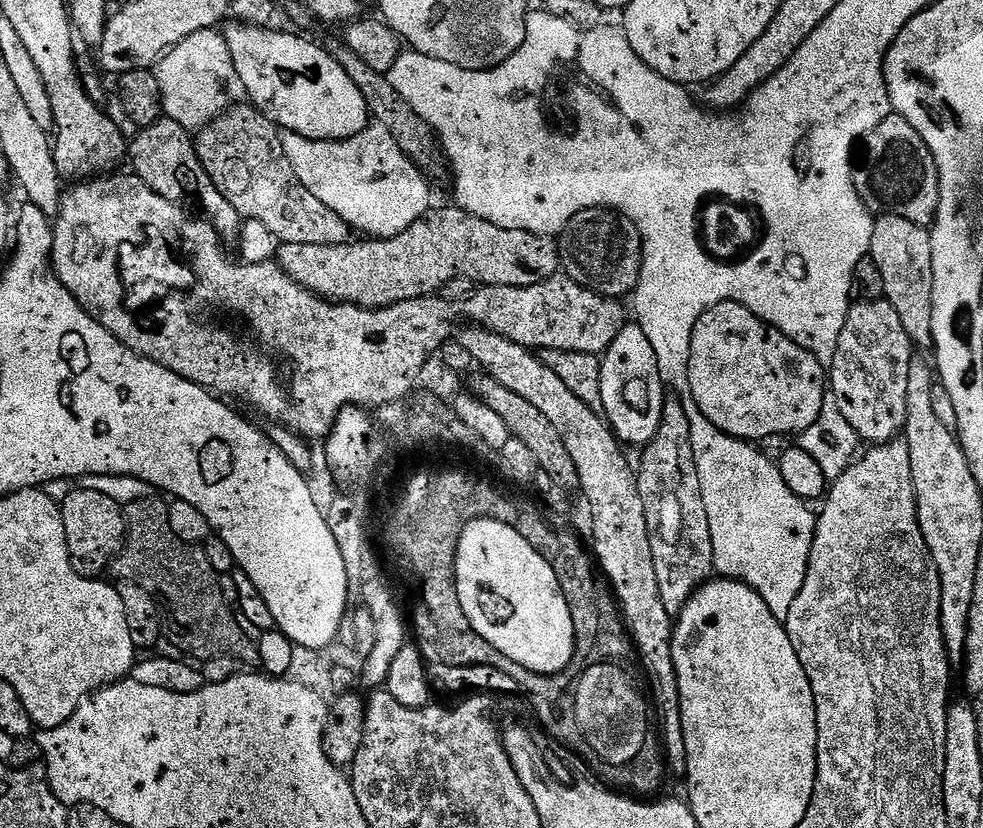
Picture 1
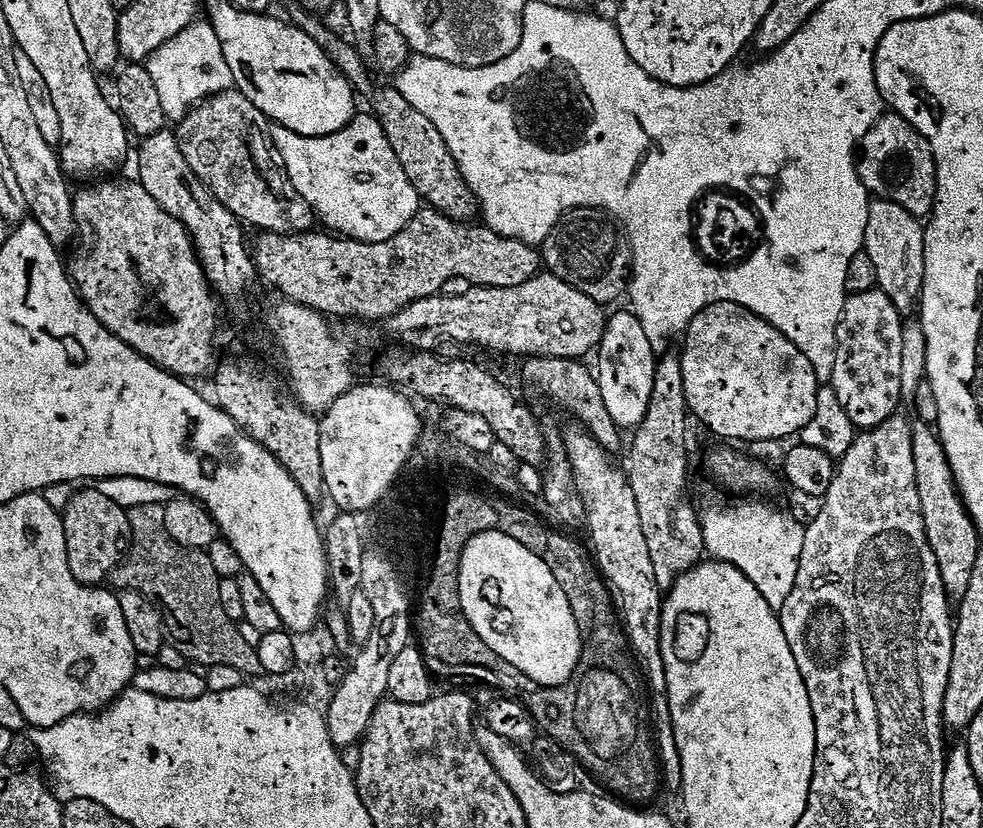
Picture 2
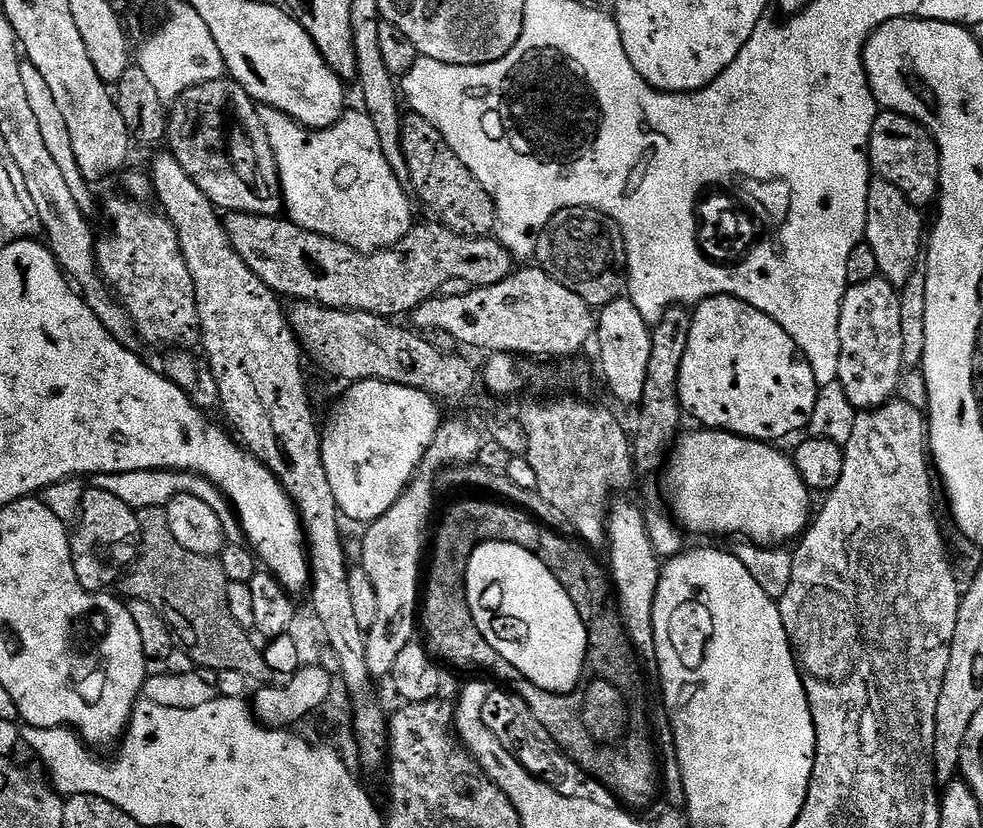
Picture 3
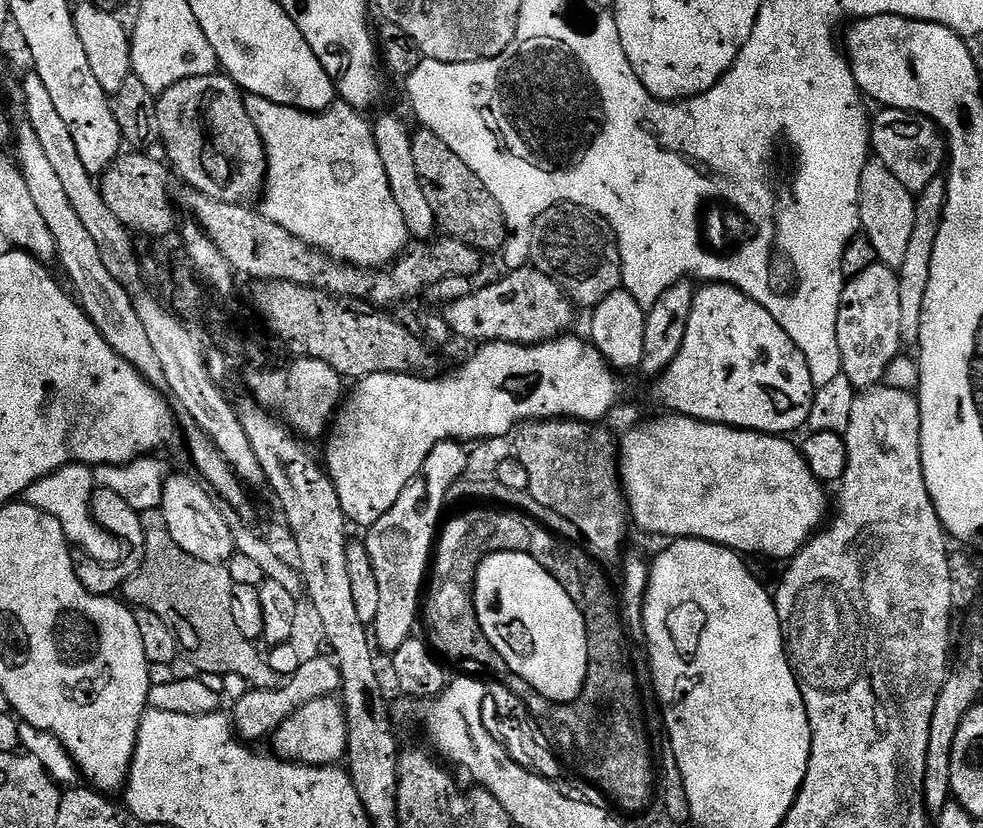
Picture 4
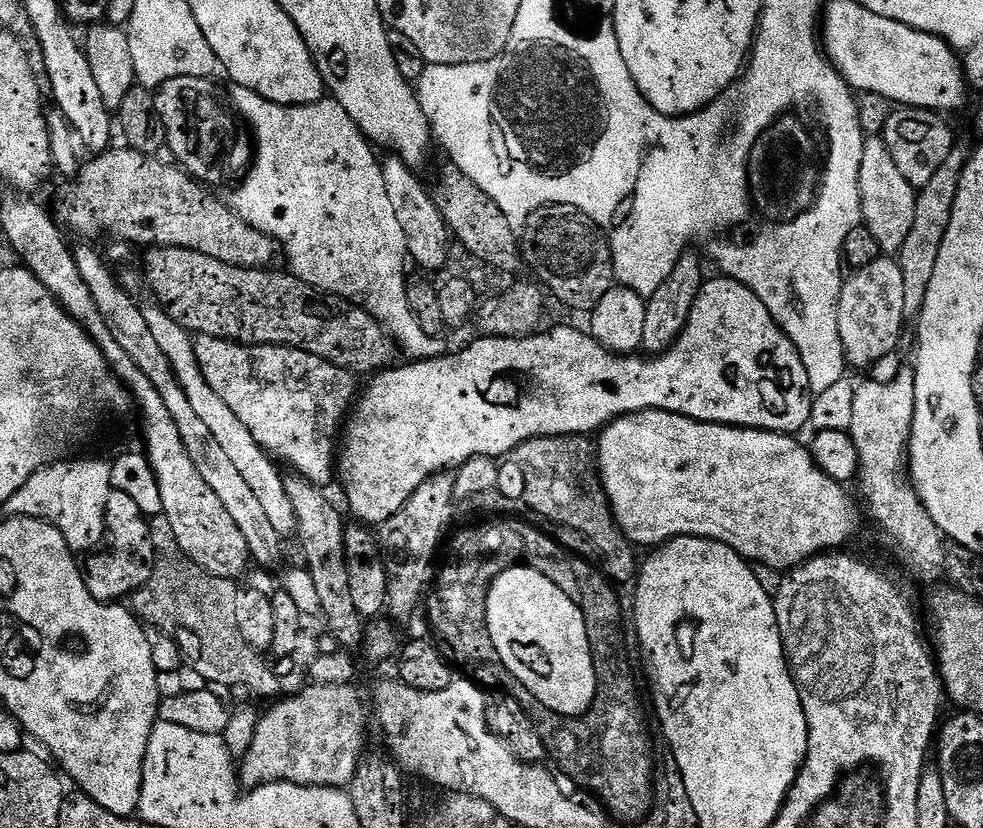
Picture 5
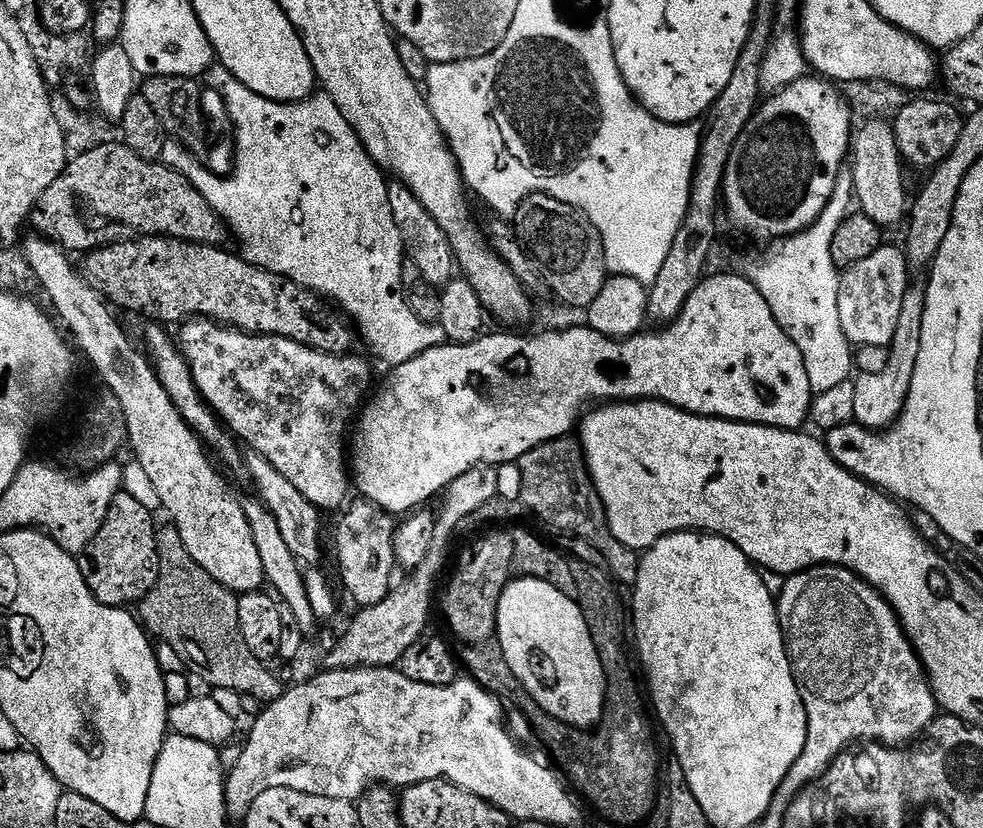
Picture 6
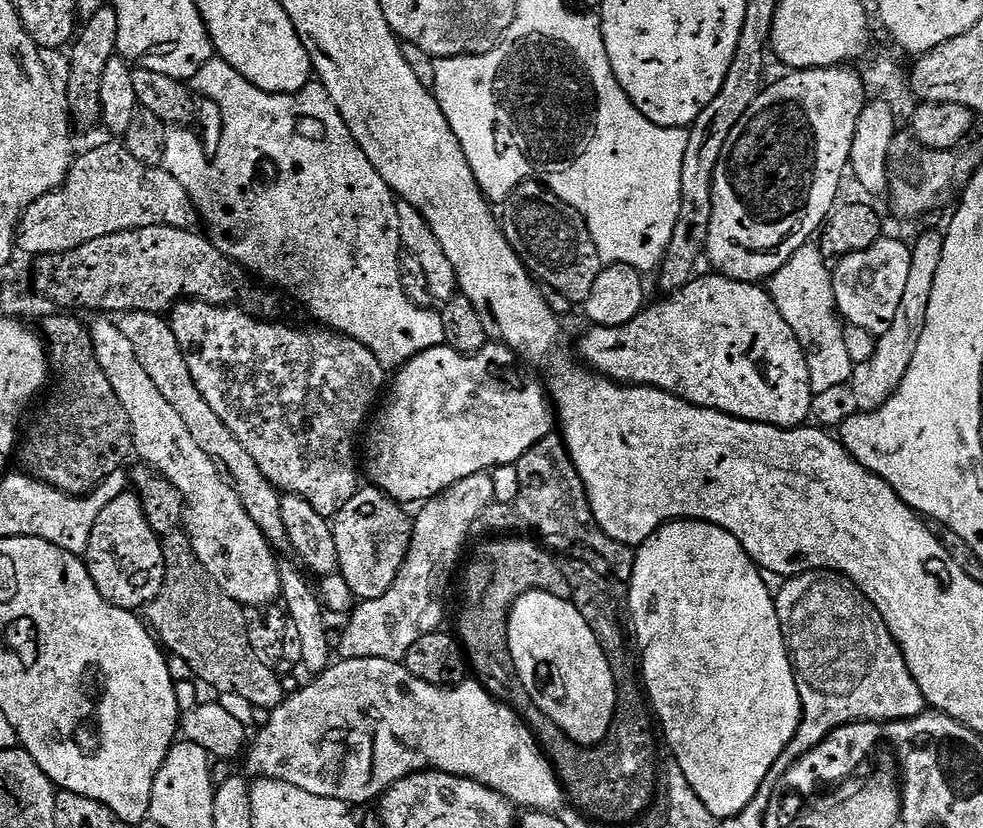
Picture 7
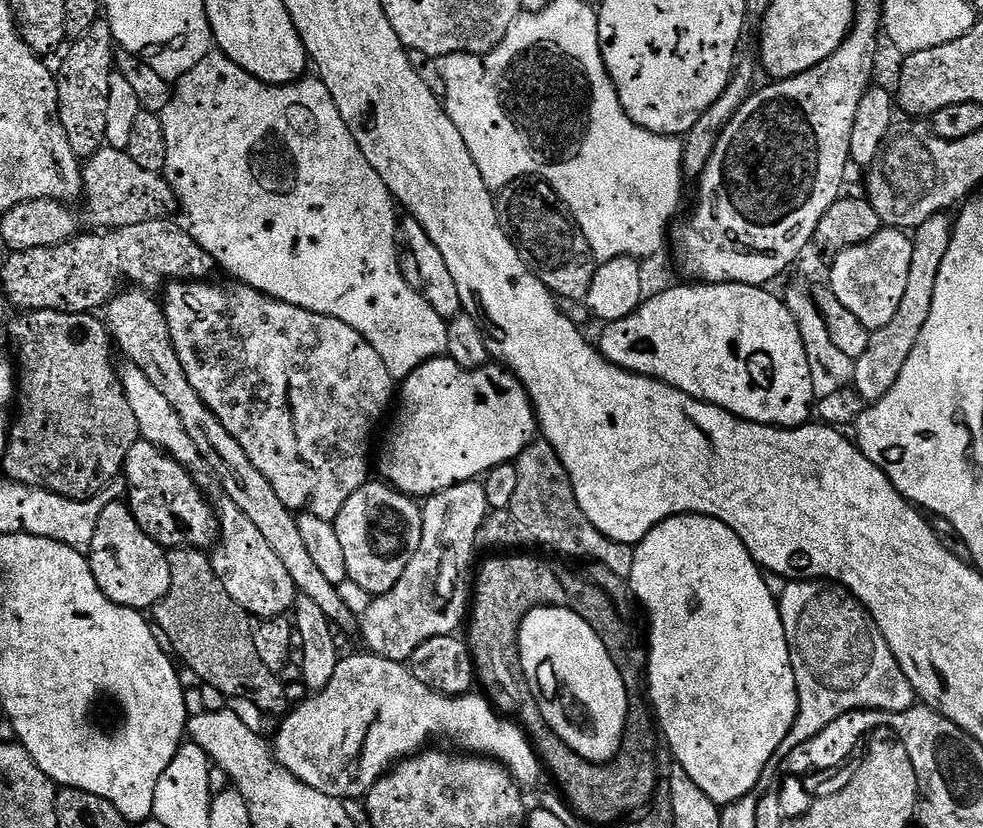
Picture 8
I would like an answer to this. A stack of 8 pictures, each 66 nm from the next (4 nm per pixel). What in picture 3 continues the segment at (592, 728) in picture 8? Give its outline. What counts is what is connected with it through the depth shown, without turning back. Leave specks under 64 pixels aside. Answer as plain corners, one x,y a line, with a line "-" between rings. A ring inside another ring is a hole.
485,540
472,550
465,575
474,600
472,612
477,612
489,642
512,660
515,672
521,672
525,680
543,692
573,692
580,656
584,656
584,628
580,628
568,596
556,588
556,580
536,564
536,558
528,556
531,547

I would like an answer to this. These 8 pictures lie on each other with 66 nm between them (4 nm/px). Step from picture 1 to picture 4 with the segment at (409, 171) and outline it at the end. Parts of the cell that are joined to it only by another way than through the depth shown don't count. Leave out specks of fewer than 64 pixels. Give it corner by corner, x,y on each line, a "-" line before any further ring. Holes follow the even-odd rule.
245,95
246,114
258,130
268,156
268,178
262,193
262,211
270,222
290,230
317,252
323,252
342,264
365,270
380,270
409,247
408,227
402,219
402,210
390,194
386,166
378,154
372,124
364,121
357,109
337,102
325,112
300,112
297,108
282,106
266,98

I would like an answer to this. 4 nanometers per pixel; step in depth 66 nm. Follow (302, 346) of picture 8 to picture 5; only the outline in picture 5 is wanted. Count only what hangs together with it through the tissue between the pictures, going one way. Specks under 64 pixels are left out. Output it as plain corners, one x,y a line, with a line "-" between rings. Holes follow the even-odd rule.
213,336
195,337
198,366
206,374
206,382
218,393
218,398
234,410
242,426
254,434
254,442
262,446
269,456
289,464
291,471
312,484
327,486
334,480
334,457
338,452
338,437
342,425
358,396
357,377
328,360
309,352
289,348
287,344
238,344

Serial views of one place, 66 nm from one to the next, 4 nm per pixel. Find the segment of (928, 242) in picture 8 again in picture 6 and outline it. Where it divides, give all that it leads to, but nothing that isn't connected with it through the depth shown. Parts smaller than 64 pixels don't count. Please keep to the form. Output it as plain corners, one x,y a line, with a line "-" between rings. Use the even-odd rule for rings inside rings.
909,287
902,298
902,315
898,318
898,330
888,348
890,362
886,362
886,370
878,374
860,372
854,383
855,423
863,428
887,430
895,424
902,414
904,403
908,401
910,386
914,382
914,366
918,366
918,350
922,350
922,318
926,318
926,291
923,287

